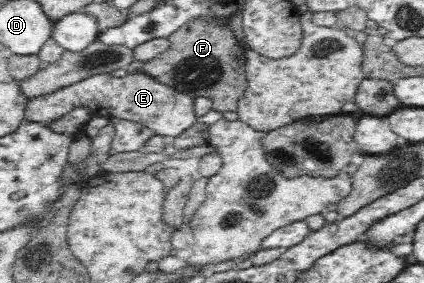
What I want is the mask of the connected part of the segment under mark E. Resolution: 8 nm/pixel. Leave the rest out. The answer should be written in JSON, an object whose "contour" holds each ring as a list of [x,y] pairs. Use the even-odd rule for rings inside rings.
{"contour":[[[137,71],[125,77],[114,77],[109,73],[92,74],[91,77],[83,78],[83,81],[61,86],[52,93],[40,94],[27,102],[24,119],[47,125],[79,107],[87,108],[90,115],[118,117],[141,123],[163,137],[181,135],[197,123],[198,118],[192,97],[158,82],[149,74]]]}

